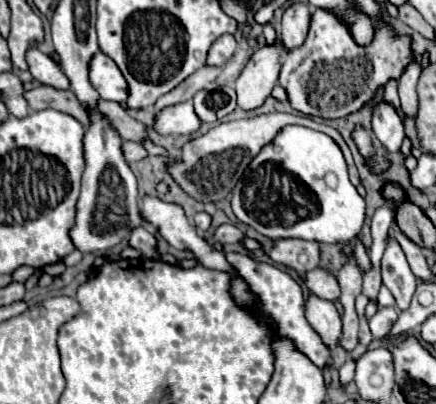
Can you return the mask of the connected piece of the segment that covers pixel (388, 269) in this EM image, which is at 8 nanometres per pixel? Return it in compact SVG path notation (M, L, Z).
M395 240L387 242L381 260L381 270L383 270L383 284L391 290L397 308L407 310L411 304L411 296L417 288L417 278L411 272L401 246Z

